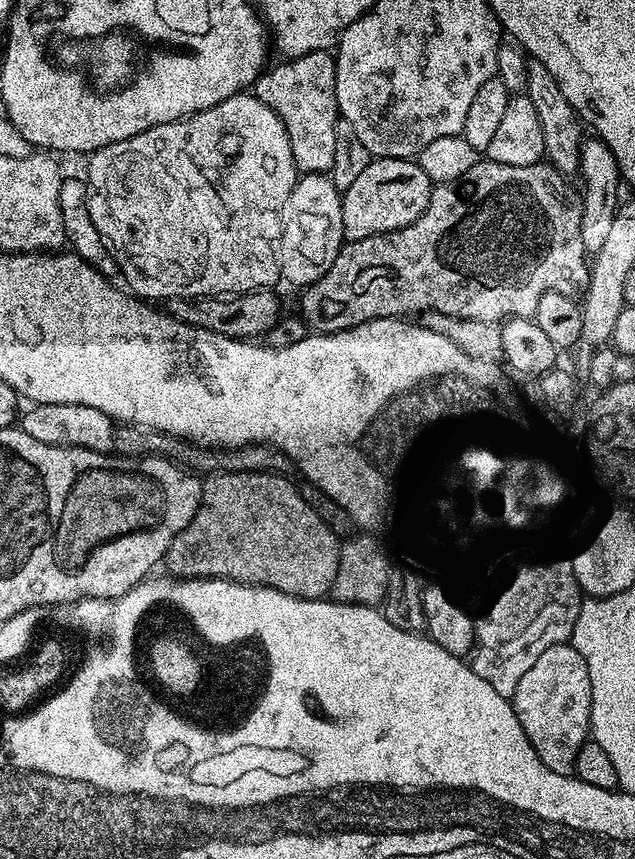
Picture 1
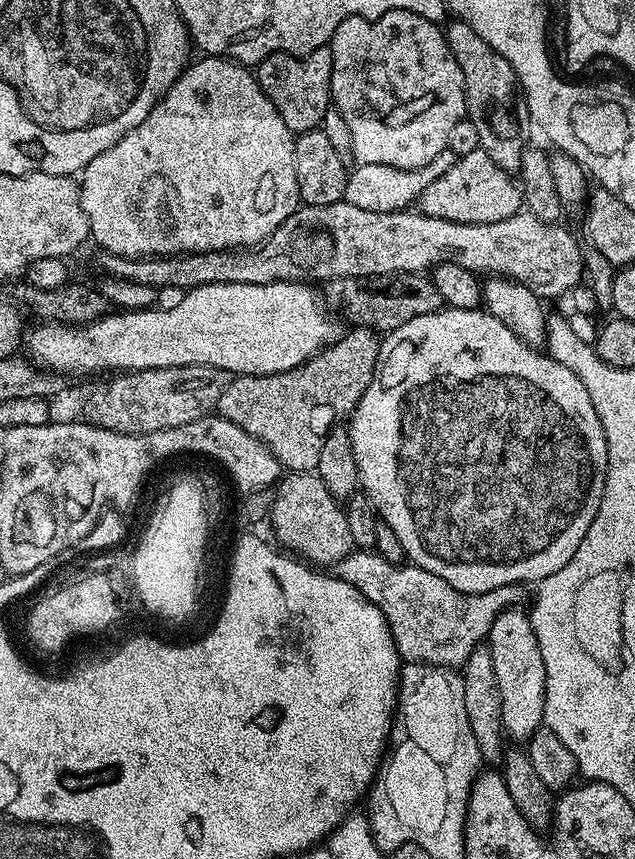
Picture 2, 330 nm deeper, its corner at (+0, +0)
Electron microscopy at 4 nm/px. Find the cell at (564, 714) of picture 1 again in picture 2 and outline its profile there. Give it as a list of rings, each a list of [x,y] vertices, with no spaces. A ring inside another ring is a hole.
[[[519,607],[507,608],[488,631],[486,645],[493,658],[495,677],[502,698],[504,731],[513,741],[527,742],[543,725],[544,695],[546,694],[546,668],[542,662],[542,650],[534,634],[532,617]]]

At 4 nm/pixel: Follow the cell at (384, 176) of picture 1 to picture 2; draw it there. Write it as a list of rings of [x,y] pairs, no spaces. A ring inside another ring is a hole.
[[[483,148],[474,150],[470,154],[459,157],[442,178],[434,178],[430,186],[420,195],[418,201],[419,211],[425,212],[430,218],[446,218],[450,222],[462,222],[463,224],[477,224],[478,222],[502,222],[502,218],[510,218],[515,212],[521,211],[522,197],[521,186],[490,154],[486,154]]]

